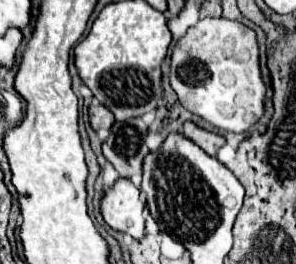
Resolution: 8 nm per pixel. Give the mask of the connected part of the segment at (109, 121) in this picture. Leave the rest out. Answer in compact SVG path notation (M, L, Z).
M91 105L89 107L89 123L95 131L99 129L111 129L115 117L105 105Z

